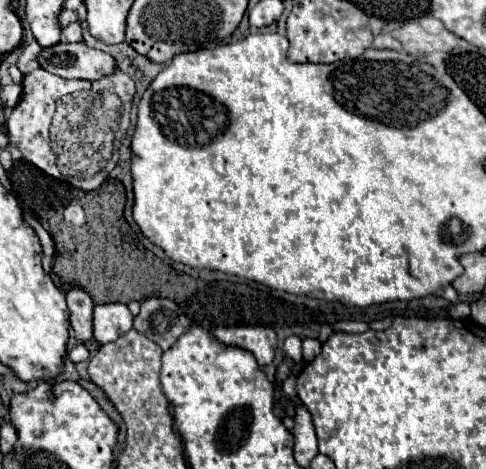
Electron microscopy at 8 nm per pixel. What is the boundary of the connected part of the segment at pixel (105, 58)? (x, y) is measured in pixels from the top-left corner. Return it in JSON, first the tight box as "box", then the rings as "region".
{"box":[37,43,115,79],"region":[[[57,43],[45,47],[37,63],[41,69],[65,79],[101,79],[115,71],[115,59],[85,43]]]}

